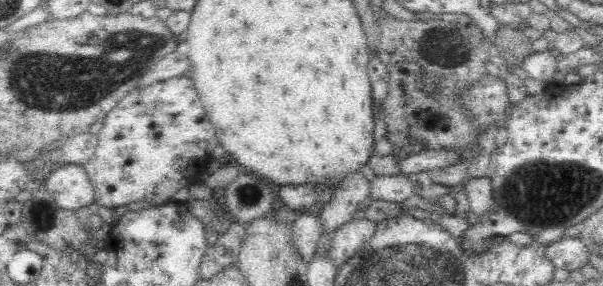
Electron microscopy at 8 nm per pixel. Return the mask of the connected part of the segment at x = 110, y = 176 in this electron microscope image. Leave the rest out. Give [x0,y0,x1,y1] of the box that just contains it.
[83,74,219,207]

